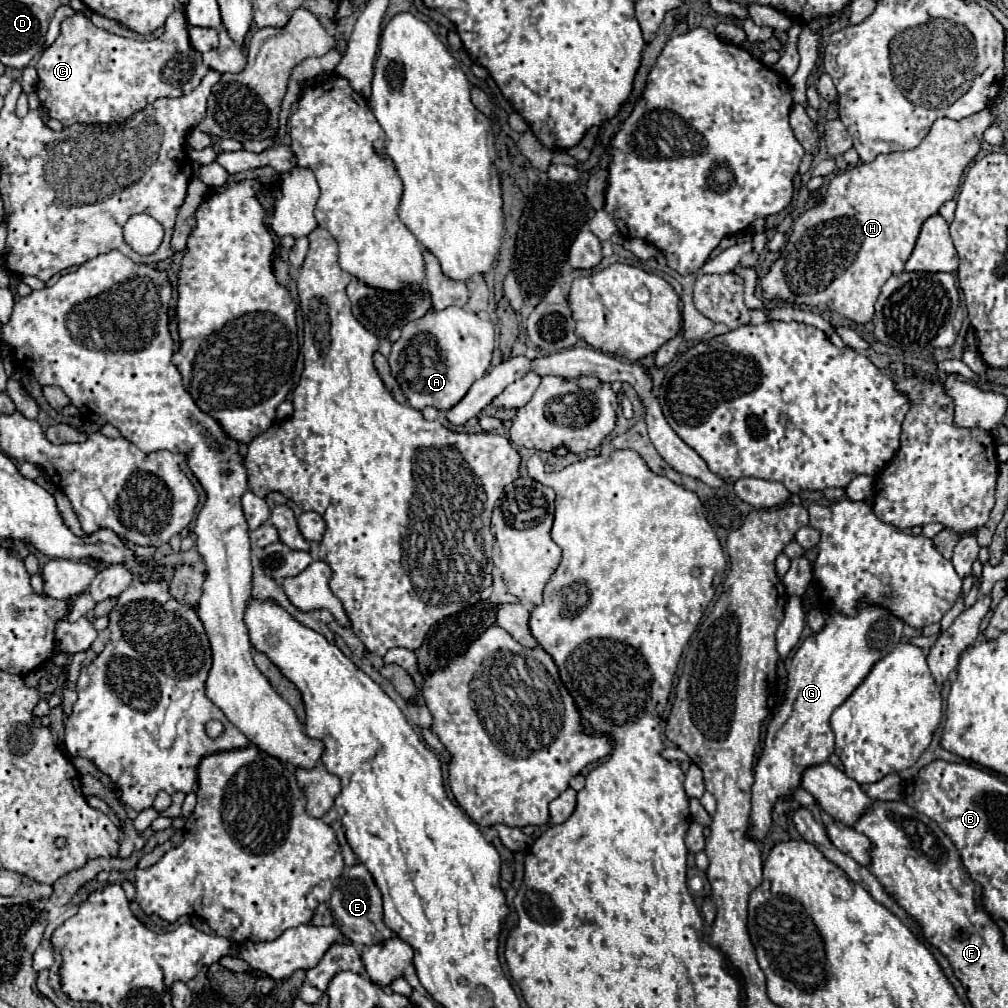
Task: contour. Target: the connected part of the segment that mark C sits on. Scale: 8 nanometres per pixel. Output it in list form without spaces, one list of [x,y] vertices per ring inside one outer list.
[[[180,11],[172,13],[166,21],[164,35],[152,41],[124,39],[94,27],[92,21],[82,15],[74,15],[62,21],[58,39],[42,53],[40,61],[36,63],[36,93],[42,105],[50,111],[50,117],[58,119],[64,127],[70,127],[74,123],[122,123],[160,97],[184,97],[194,91],[202,77],[208,73],[208,67],[204,67],[200,59],[202,55],[188,43],[186,17]]]

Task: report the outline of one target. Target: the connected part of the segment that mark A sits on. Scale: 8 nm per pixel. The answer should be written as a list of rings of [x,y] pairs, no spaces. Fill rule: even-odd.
[[[446,307],[408,323],[402,329],[402,337],[392,345],[388,361],[394,379],[414,409],[422,411],[424,407],[434,407],[438,411],[448,411],[460,403],[472,383],[488,371],[492,353],[492,321],[462,307]]]

